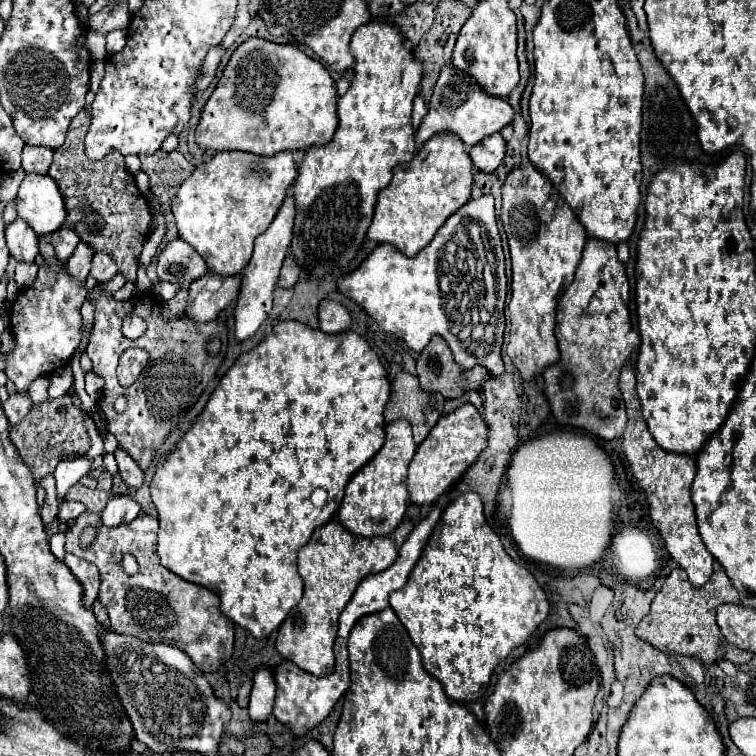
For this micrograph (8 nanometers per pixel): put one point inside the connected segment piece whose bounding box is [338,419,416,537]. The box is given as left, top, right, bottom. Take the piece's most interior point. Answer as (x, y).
(375, 499)

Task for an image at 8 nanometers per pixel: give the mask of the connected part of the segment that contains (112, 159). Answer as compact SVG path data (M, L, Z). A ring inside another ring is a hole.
M80 109L66 133L64 145L54 151L54 161L48 171L48 175L58 183L68 209L68 219L62 227L76 229L80 239L94 251L112 253L114 261L118 263L118 271L128 281L134 281L136 255L140 255L148 239L152 213L148 209L148 201L140 195L132 173L124 169L122 153L108 153L104 161L88 161L84 157L84 135L90 121L90 113Z

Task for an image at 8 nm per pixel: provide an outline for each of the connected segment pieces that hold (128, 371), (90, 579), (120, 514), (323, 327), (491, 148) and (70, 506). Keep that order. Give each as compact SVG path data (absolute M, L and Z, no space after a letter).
M138 347L126 349L122 353L120 365L118 365L118 381L120 381L120 385L124 385L124 387L132 385L138 379L140 371L144 369L146 363L148 363L148 351L138 349Z
M66 555L64 559L66 567L72 571L72 575L80 581L80 585L84 587L84 603L86 607L92 607L92 603L96 601L96 593L100 587L100 577L98 577L98 569L96 565L76 557L76 555Z
M112 495L106 509L102 511L102 523L106 527L116 527L138 517L140 505L132 495Z
M322 301L318 307L318 321L320 321L318 327L320 331L336 335L350 327L350 313L336 301Z
M500 133L490 135L482 139L476 147L470 149L470 159L472 163L482 171L482 173L494 173L498 165L502 163L506 153L506 143Z
M60 501L60 513L58 519L60 521L68 521L68 519L76 519L86 507L82 503L72 503L72 501Z

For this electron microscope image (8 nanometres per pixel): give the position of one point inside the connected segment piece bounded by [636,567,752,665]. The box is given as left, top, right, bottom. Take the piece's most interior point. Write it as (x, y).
(682, 619)

